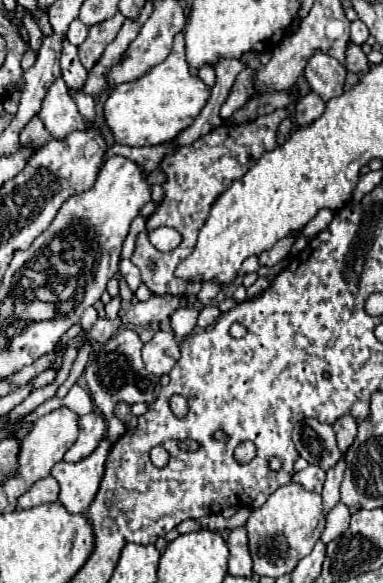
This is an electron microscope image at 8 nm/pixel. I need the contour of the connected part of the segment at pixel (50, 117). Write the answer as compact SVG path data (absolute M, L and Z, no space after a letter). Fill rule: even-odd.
M58 77L54 81L54 85L50 87L48 95L44 97L44 107L38 117L42 119L42 123L46 125L50 135L58 141L66 139L72 131L86 129L86 121L78 113L76 103L74 103L72 95L68 93L68 87L62 77Z

